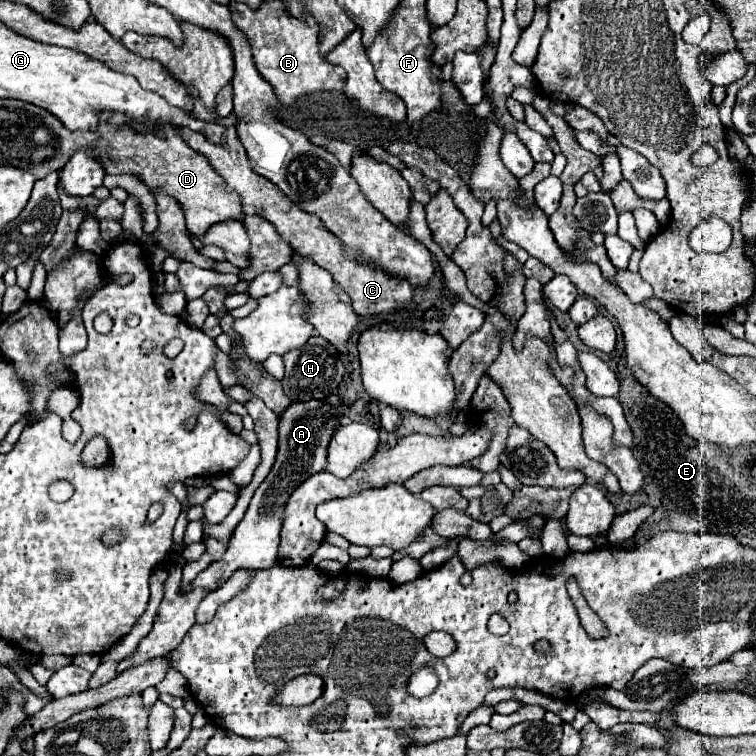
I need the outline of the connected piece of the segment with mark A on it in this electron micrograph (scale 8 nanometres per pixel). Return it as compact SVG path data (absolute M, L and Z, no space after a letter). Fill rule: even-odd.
M330 396L326 400L310 400L310 402L294 402L286 414L280 418L280 444L278 444L278 456L276 462L266 476L266 480L258 486L254 492L254 498L242 518L242 522L236 526L226 552L220 560L212 562L202 574L198 574L192 582L192 587L198 586L206 592L214 592L226 582L236 570L240 568L270 568L276 560L276 550L280 544L280 528L282 528L282 510L290 494L312 474L318 474L326 466L326 450L328 442L334 434L334 430L340 426L338 418L344 414L346 406L338 396Z

